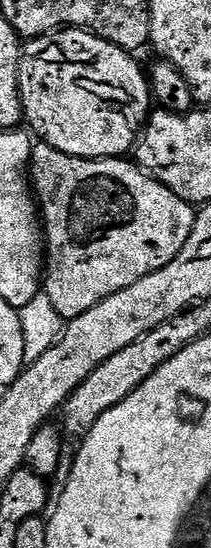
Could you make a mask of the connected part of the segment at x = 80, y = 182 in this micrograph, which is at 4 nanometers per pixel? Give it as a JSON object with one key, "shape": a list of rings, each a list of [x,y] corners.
{"shape":[[[41,141],[35,142],[30,148],[30,166],[28,168],[28,178],[32,184],[33,194],[36,196],[36,202],[40,208],[40,218],[44,224],[44,292],[56,307],[56,311],[63,320],[69,321],[88,313],[100,301],[120,293],[120,289],[128,289],[128,285],[136,285],[140,277],[148,277],[148,273],[164,269],[184,249],[184,241],[194,228],[195,208],[186,203],[172,189],[165,187],[160,181],[156,181],[147,175],[137,163],[126,157],[116,159],[81,159],[72,157],[68,153],[60,153],[60,149],[52,149],[52,145]]]}

